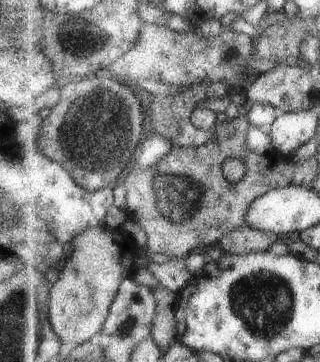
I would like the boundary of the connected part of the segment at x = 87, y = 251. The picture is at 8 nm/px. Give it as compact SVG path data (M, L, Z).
M106 225L86 230L72 242L69 257L55 273L51 292L52 328L66 346L80 346L104 330L121 286L138 270L134 257L142 250L135 243L127 232Z

